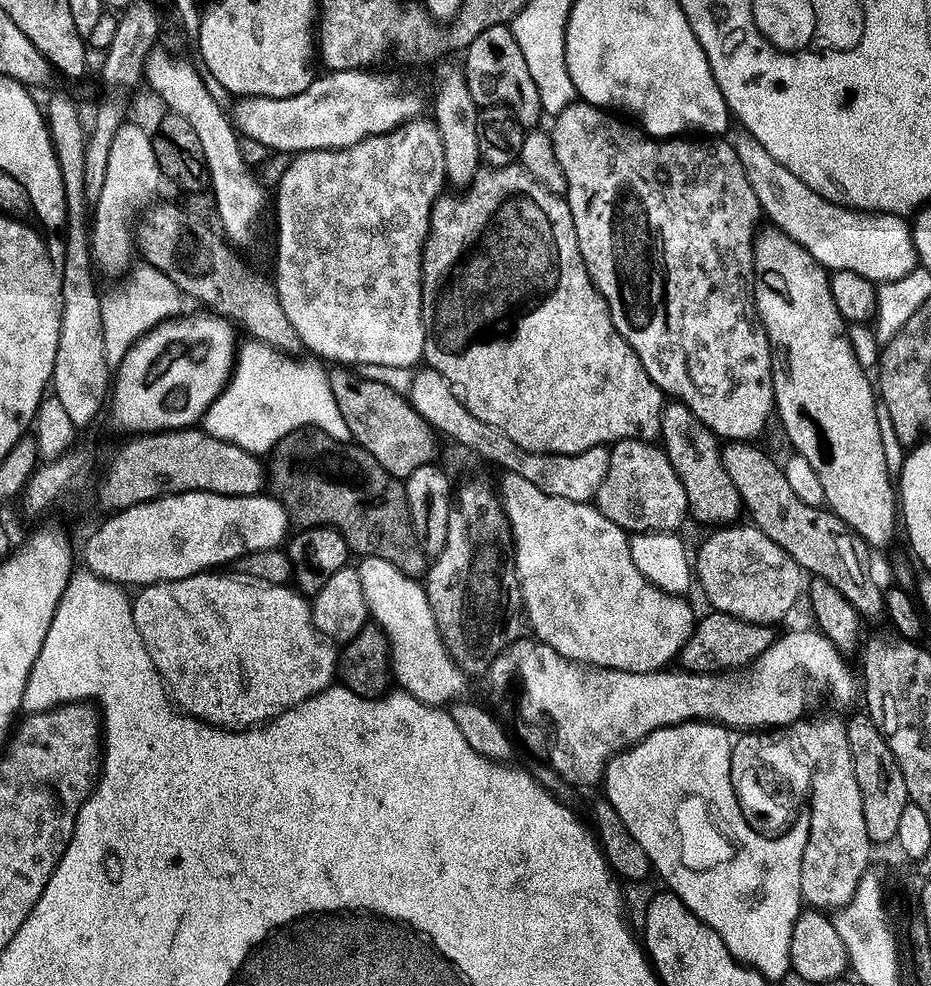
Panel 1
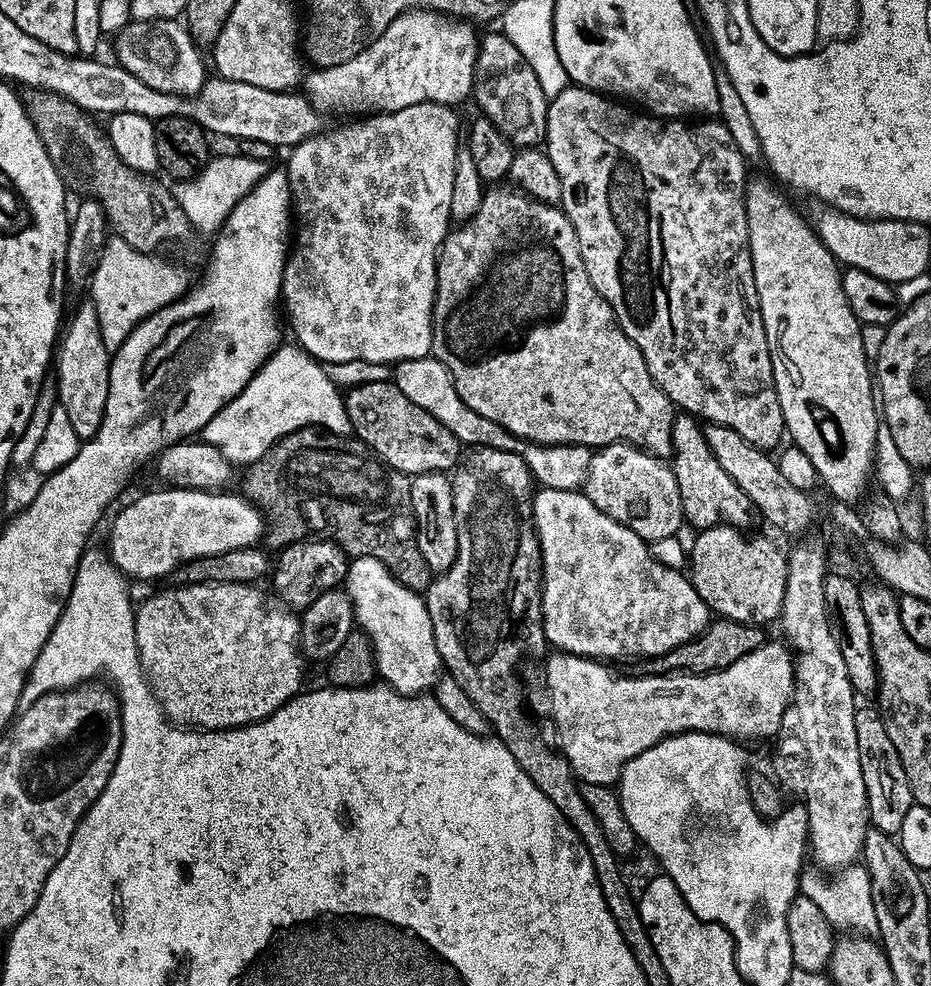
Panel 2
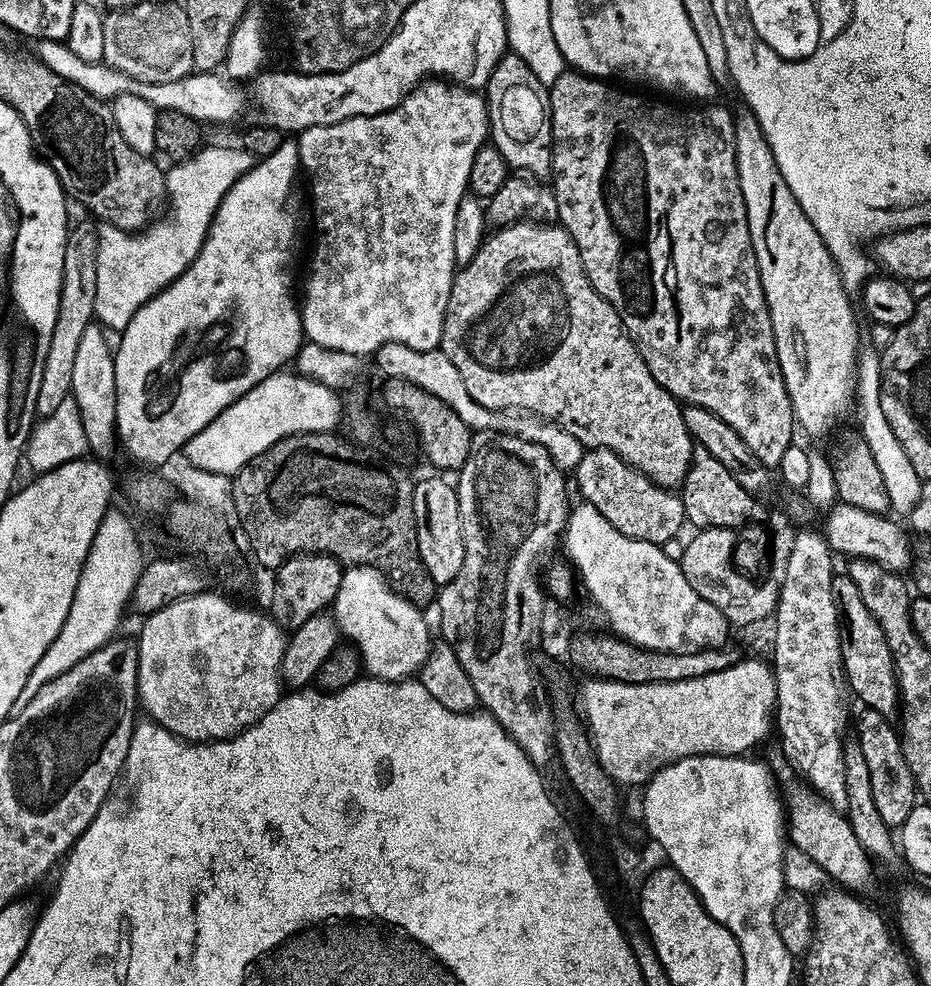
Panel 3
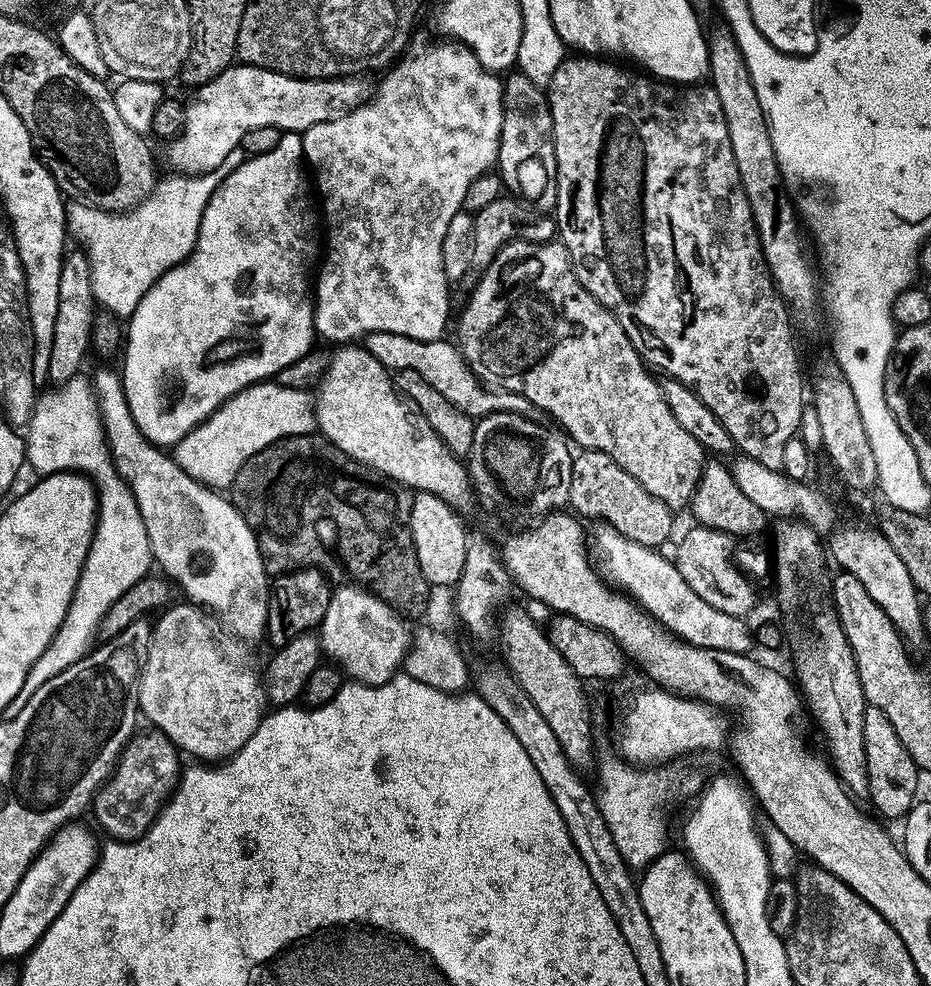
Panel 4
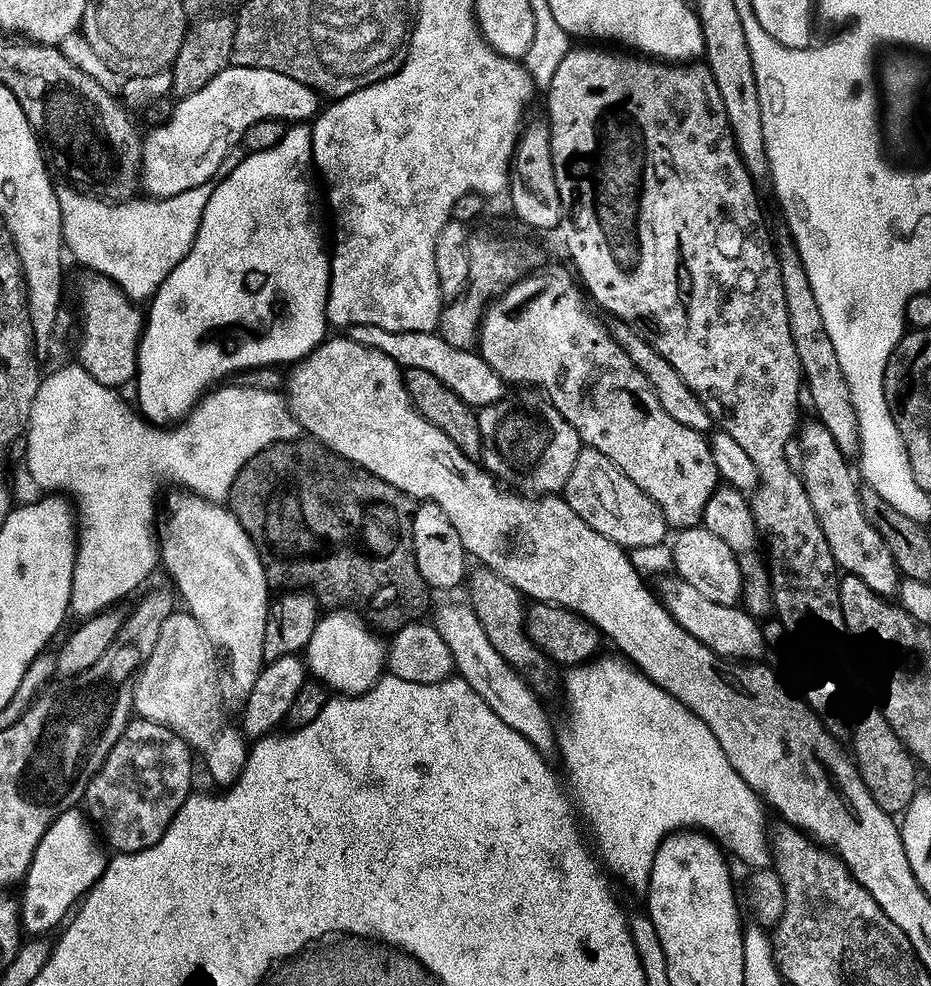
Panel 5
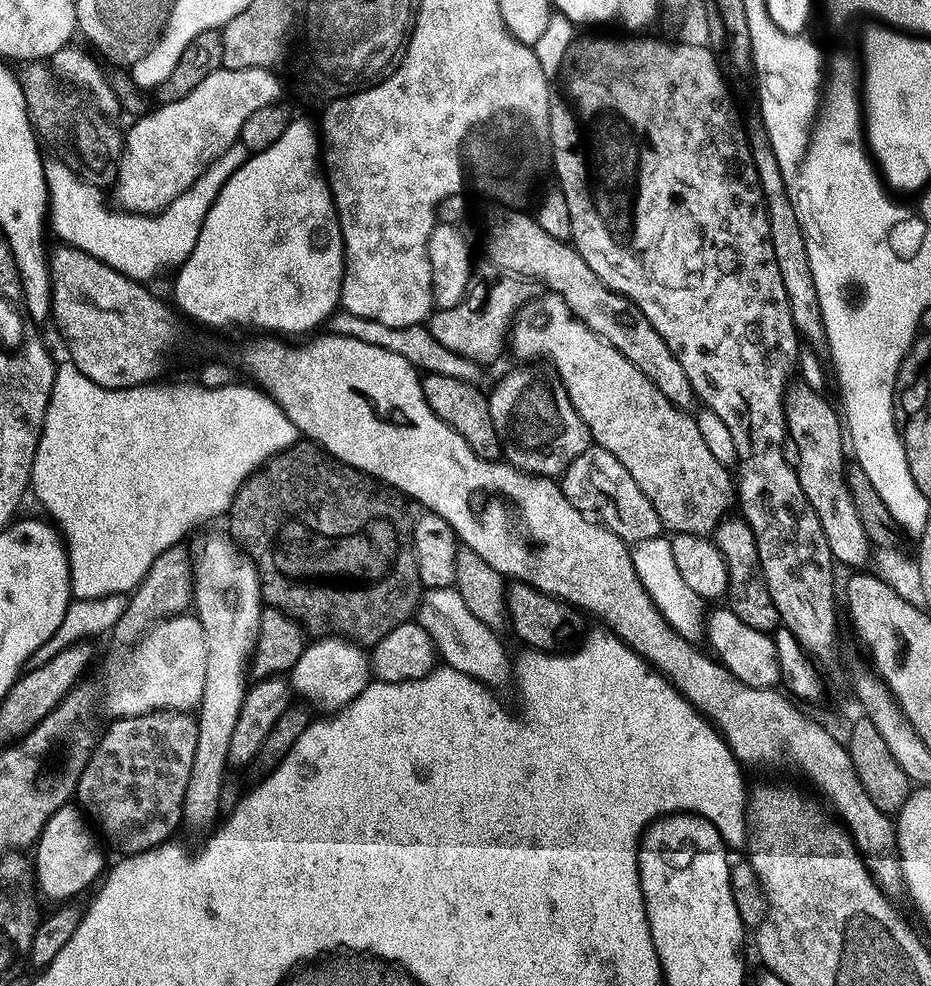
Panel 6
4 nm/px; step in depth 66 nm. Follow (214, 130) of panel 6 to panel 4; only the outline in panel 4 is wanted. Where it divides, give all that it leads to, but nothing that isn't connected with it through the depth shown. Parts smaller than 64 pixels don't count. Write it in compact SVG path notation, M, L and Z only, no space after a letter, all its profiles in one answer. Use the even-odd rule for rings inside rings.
M233 63L218 78L203 85L199 89L200 97L184 110L184 129L167 141L168 164L176 174L199 174L202 172L214 172L219 169L221 163L230 154L230 150L240 147L240 140L250 130L258 130L258 126L274 126L281 133L304 133L310 126L318 122L333 120L335 116L341 116L343 112L349 112L359 104L365 103L370 96L367 79L360 76L349 76L338 80L299 80L293 76L287 76L281 72L271 72L265 68L256 68L253 64Z

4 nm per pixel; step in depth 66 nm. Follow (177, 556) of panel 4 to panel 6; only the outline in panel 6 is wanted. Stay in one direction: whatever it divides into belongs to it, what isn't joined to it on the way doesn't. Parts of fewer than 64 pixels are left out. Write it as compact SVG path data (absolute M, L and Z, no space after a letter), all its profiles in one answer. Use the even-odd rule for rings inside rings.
M231 535L208 536L200 544L200 550L192 566L192 598L194 615L199 620L206 638L206 686L202 690L202 698L198 705L198 742L194 754L193 769L190 773L189 785L183 800L182 819L185 827L202 832L211 829L219 819L220 795L224 792L224 767L229 767L228 750L230 738L234 734L234 725L238 722L238 710L242 710L246 683L244 672L249 671L252 650L256 646L256 635L260 629L260 613L262 597L260 579L252 559L245 554Z

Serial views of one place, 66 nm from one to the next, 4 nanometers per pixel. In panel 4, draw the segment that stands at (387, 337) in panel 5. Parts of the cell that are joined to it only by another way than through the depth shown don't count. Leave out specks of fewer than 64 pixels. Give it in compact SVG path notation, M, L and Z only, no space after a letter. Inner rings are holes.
M371 332L369 336L363 337L362 344L370 354L374 354L374 358L382 362L384 368L393 373L414 370L417 374L422 374L422 378L426 378L426 382L430 382L430 386L434 386L434 390L438 390L442 398L454 402L454 406L458 406L473 418L491 416L498 412L515 412L523 419L531 421L539 419L539 409L525 396L503 390L493 390L481 384L480 377L470 370L459 347L451 339L419 340L418 338L406 338L406 334Z

